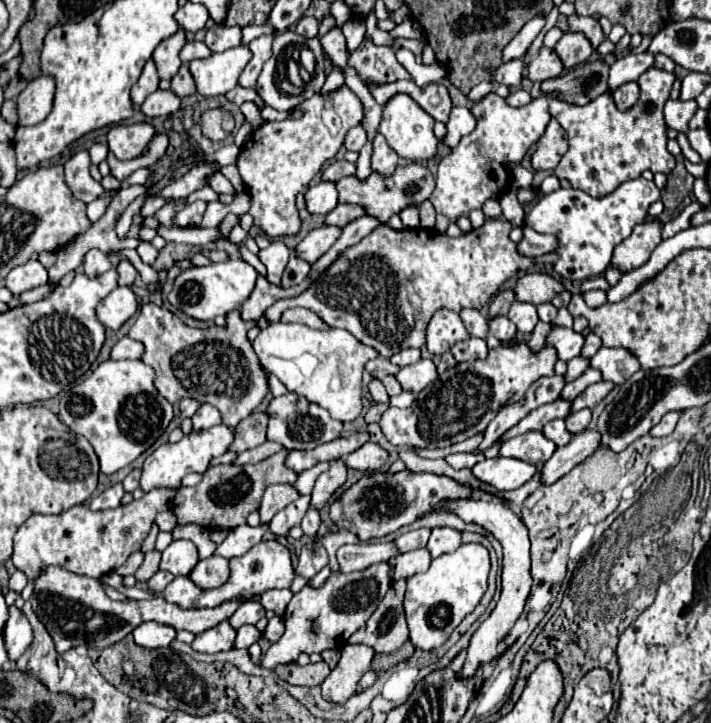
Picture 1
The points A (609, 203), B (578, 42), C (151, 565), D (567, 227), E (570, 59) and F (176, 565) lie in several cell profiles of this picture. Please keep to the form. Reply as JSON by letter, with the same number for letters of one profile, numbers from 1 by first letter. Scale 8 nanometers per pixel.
{"A":1,"B":2,"C":3,"D":1,"E":2,"F":4}

